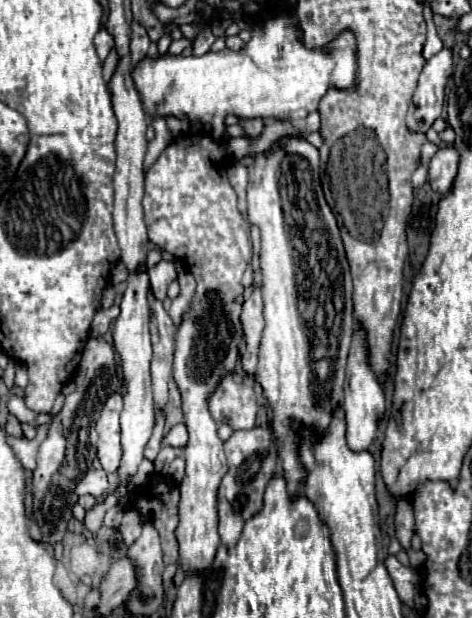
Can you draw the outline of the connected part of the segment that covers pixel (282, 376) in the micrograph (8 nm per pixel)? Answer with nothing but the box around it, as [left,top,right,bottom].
[248,138,354,494]

